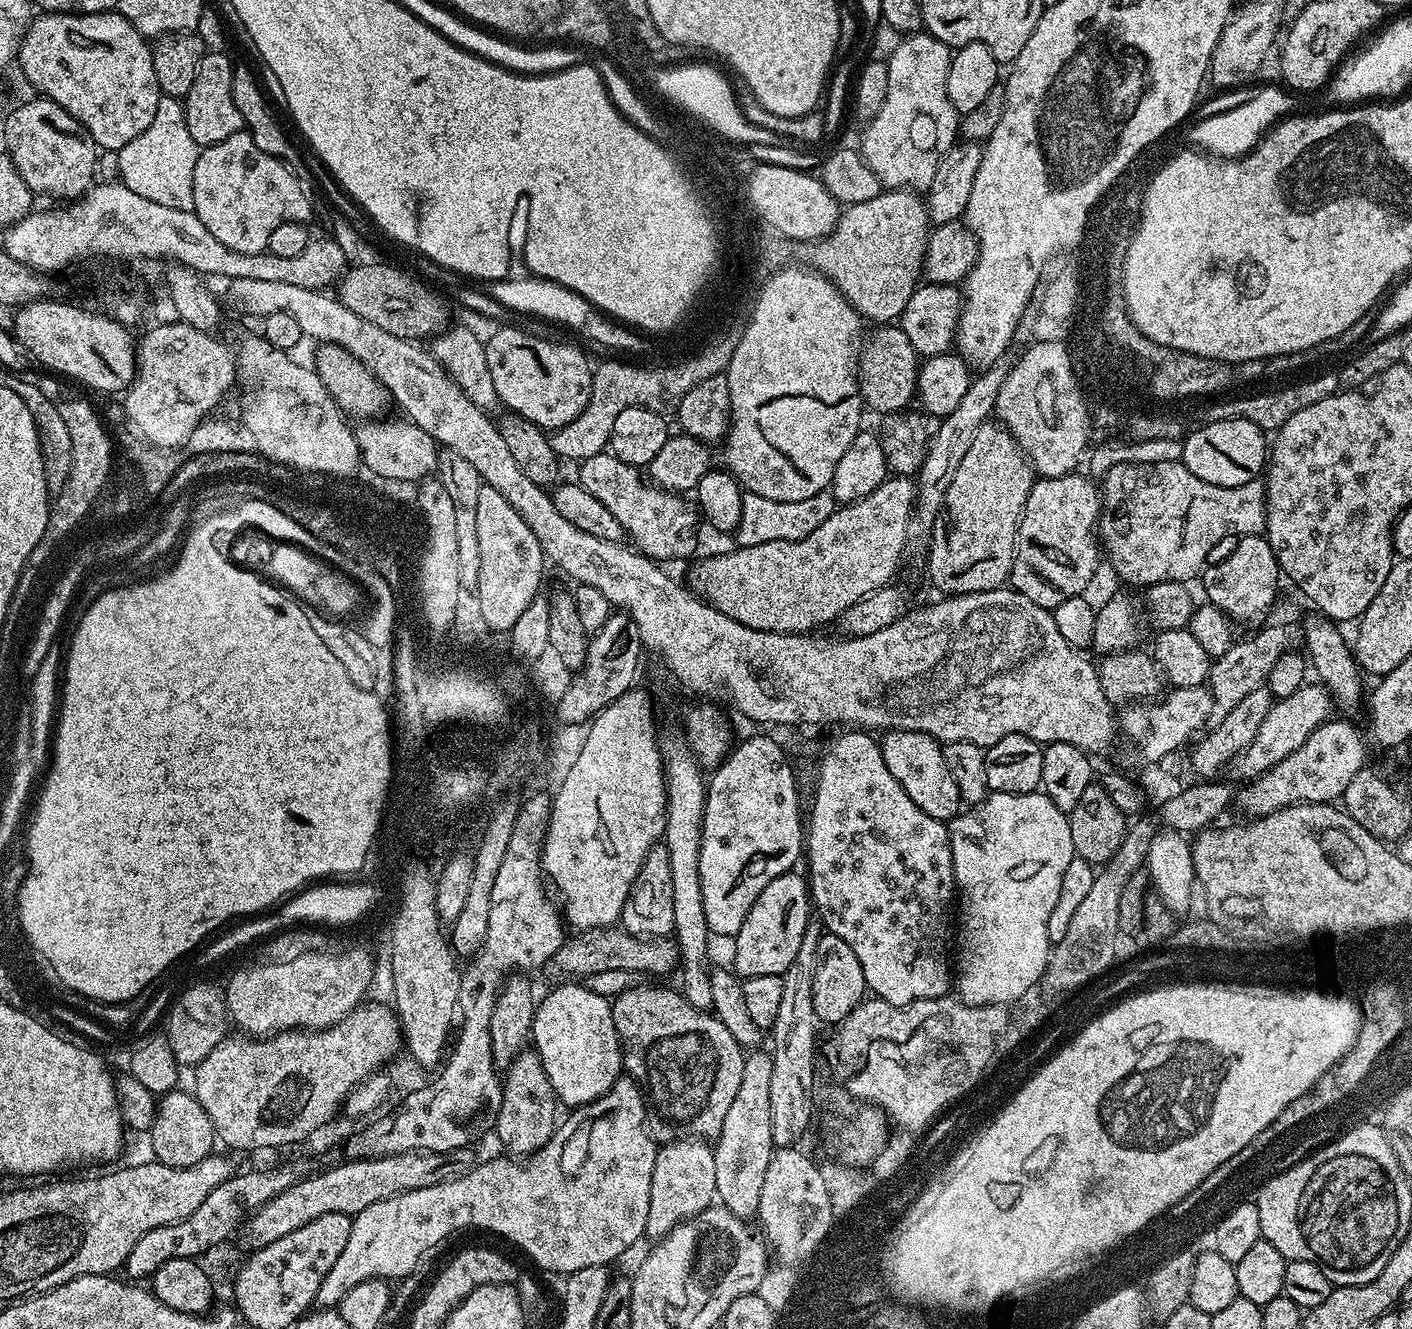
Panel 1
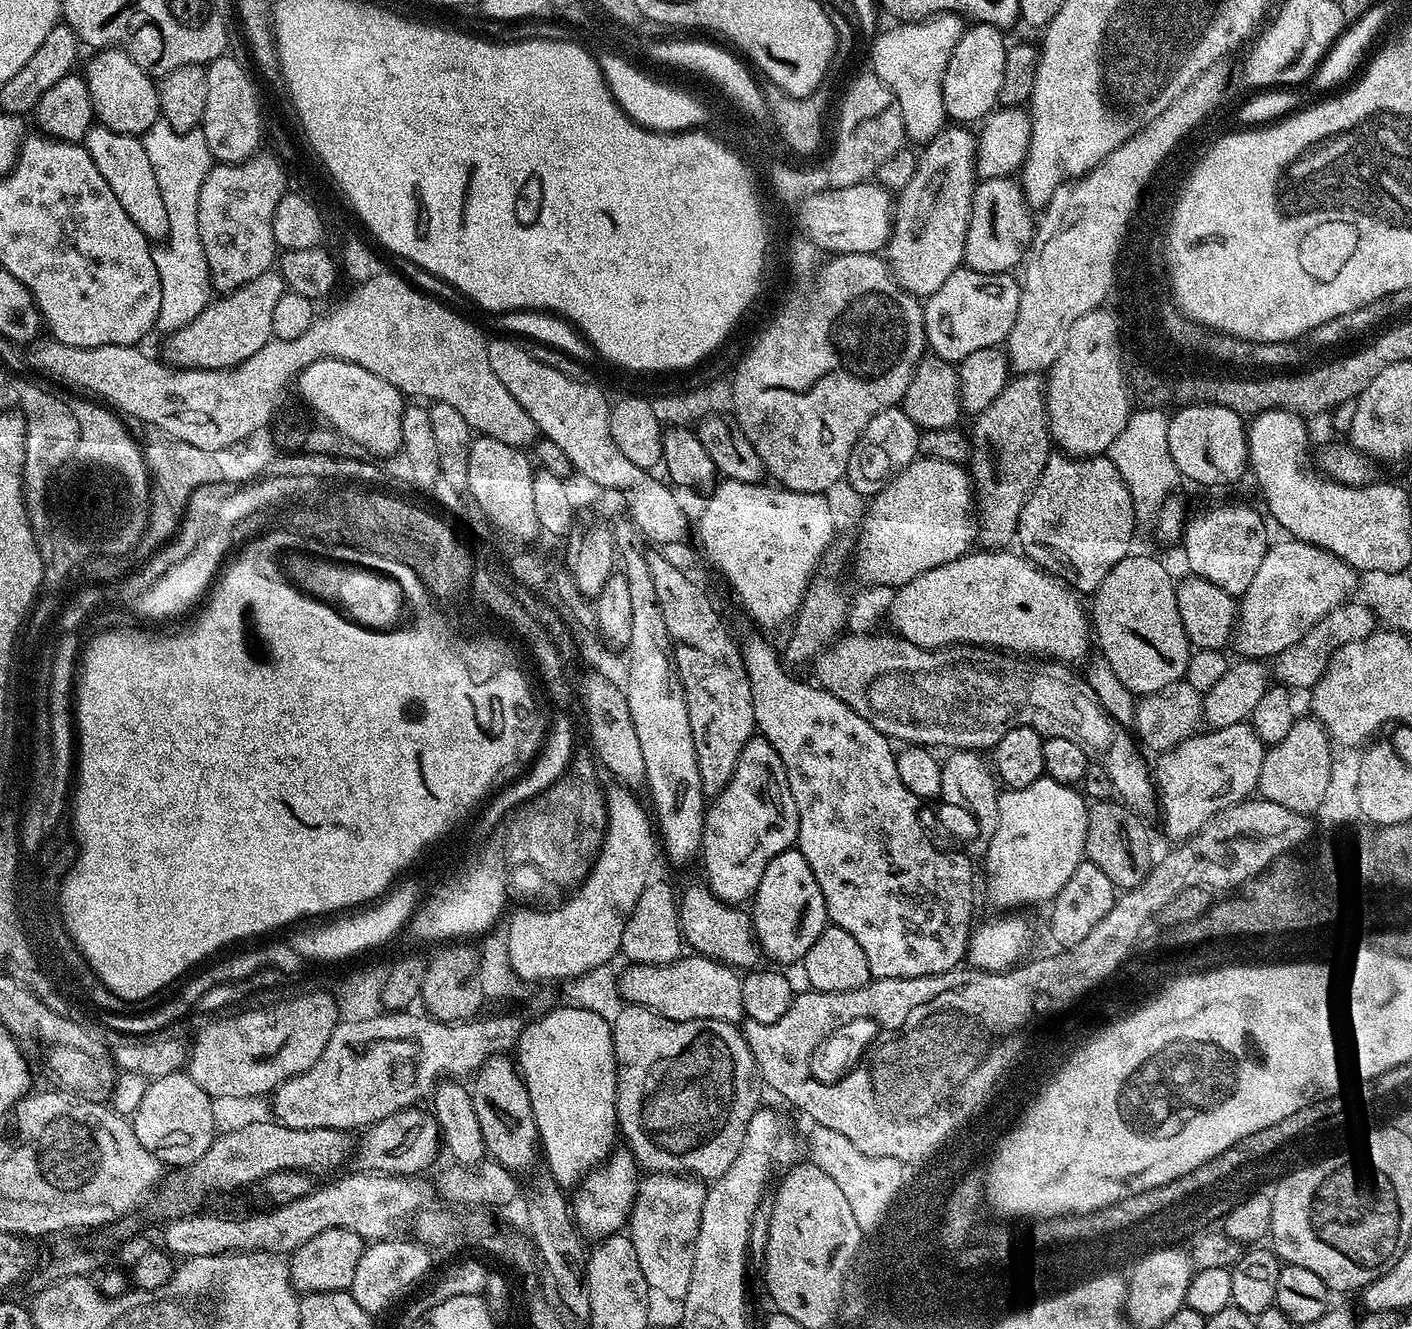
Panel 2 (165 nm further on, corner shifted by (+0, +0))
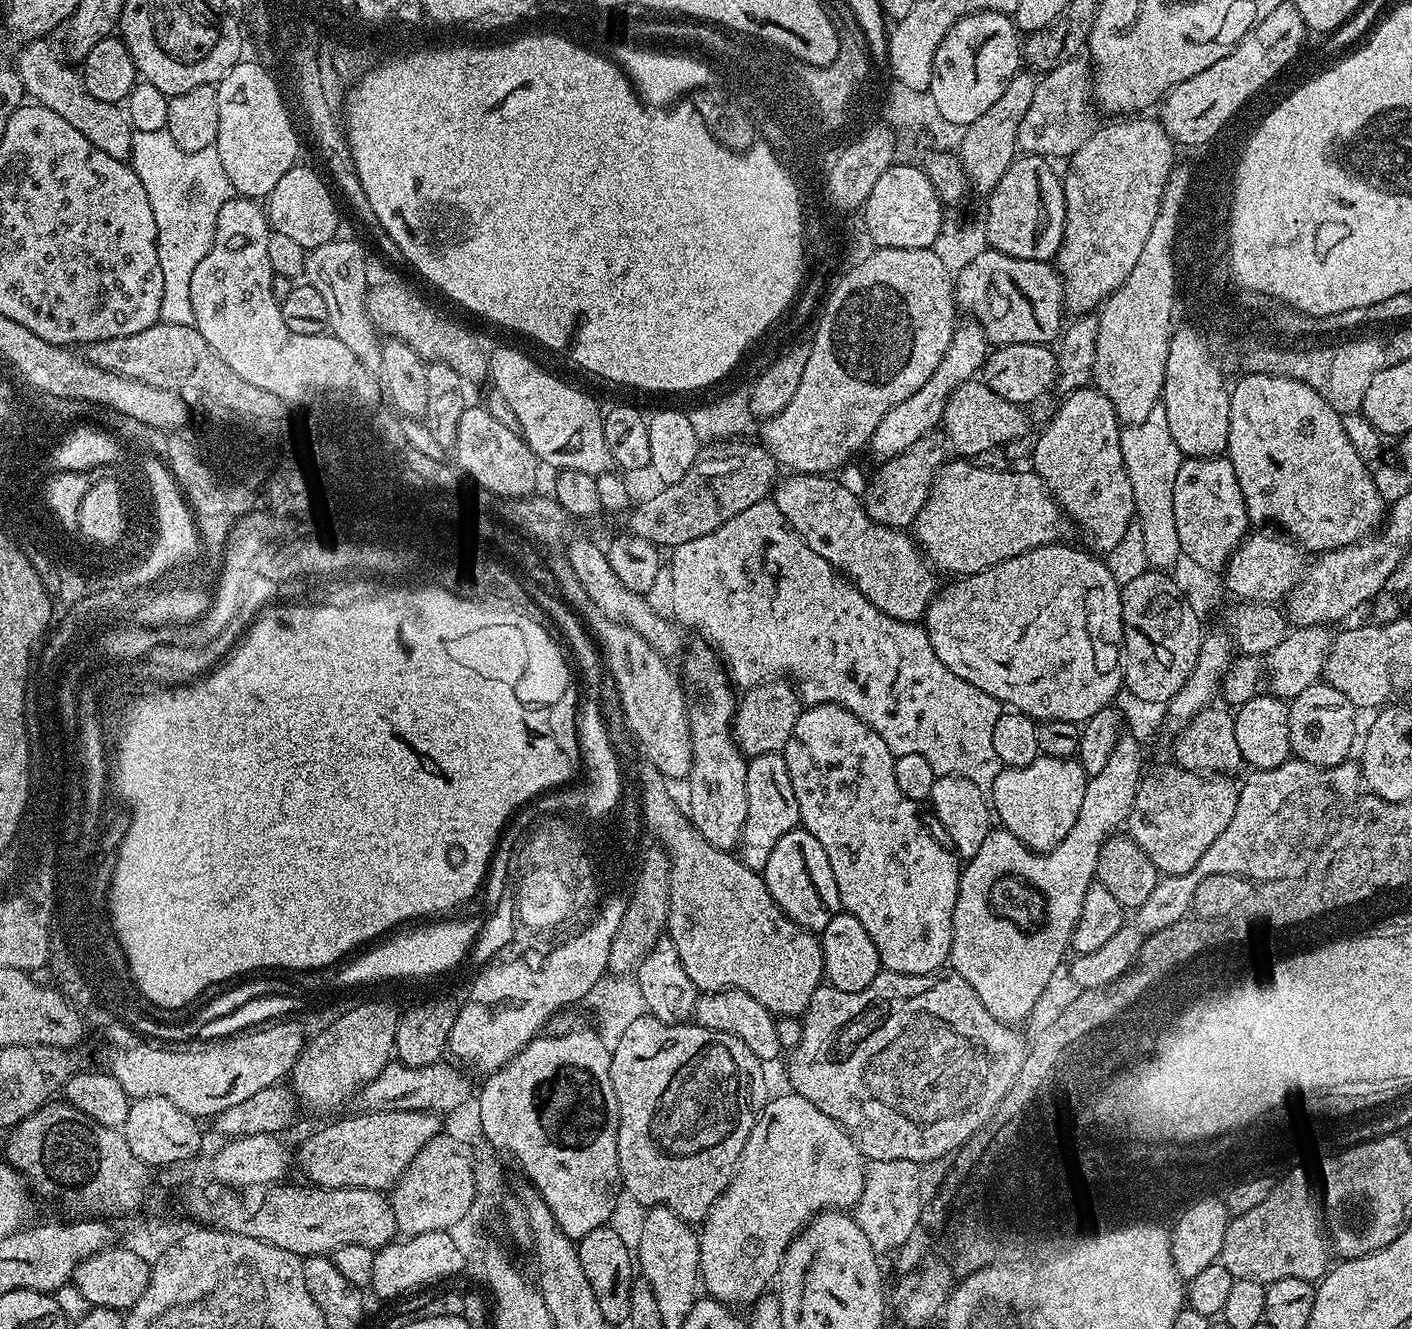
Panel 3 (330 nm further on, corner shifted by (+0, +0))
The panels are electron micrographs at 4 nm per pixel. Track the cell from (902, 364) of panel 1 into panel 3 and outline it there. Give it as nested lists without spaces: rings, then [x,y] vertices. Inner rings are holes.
[[[973,378],[971,380],[966,380],[964,381],[963,384],[959,384],[952,393],[950,394],[950,398],[946,402],[946,410],[944,411],[944,419],[942,421],[942,428],[945,428],[946,431],[948,431],[948,436],[947,439],[950,441],[952,439],[952,444],[954,447],[957,448],[959,455],[964,458],[971,458],[974,455],[978,455],[981,453],[985,453],[986,450],[991,450],[995,447],[1005,447],[1005,446],[1010,446],[1010,444],[1016,444],[1019,442],[1019,440],[1024,440],[1027,438],[1028,435],[1031,437],[1033,435],[1032,428],[1030,425],[1028,425],[1028,416],[1023,407],[1019,404],[1011,404],[1010,402],[1006,402],[1006,398],[1002,398],[998,394],[994,394],[994,390],[990,390],[990,386],[988,384],[985,384],[983,379],[980,378]]]

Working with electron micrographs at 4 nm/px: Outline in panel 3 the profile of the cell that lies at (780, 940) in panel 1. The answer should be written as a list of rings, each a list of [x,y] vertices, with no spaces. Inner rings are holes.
[[[797,826],[778,838],[770,858],[766,858],[762,875],[776,905],[807,932],[823,932],[832,915],[841,911],[838,882],[834,882],[830,858],[826,858],[822,842],[803,826]]]

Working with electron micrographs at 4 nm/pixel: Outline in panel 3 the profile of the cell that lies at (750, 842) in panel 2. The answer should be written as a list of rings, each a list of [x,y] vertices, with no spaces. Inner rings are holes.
[[[781,753],[762,754],[748,760],[746,806],[746,826],[740,835],[738,855],[750,870],[763,873],[766,858],[770,858],[778,838],[800,824],[798,798],[794,798],[794,786],[790,786],[790,774]]]

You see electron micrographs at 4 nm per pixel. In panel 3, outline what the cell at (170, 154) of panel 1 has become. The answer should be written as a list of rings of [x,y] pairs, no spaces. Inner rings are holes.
[[[167,130],[133,131],[130,163],[146,189],[146,198],[150,198],[150,210],[154,210],[158,266],[162,266],[160,320],[174,326],[193,326],[190,277],[214,242],[218,210],[234,196],[232,183],[222,170],[215,146],[197,152],[178,150]]]

